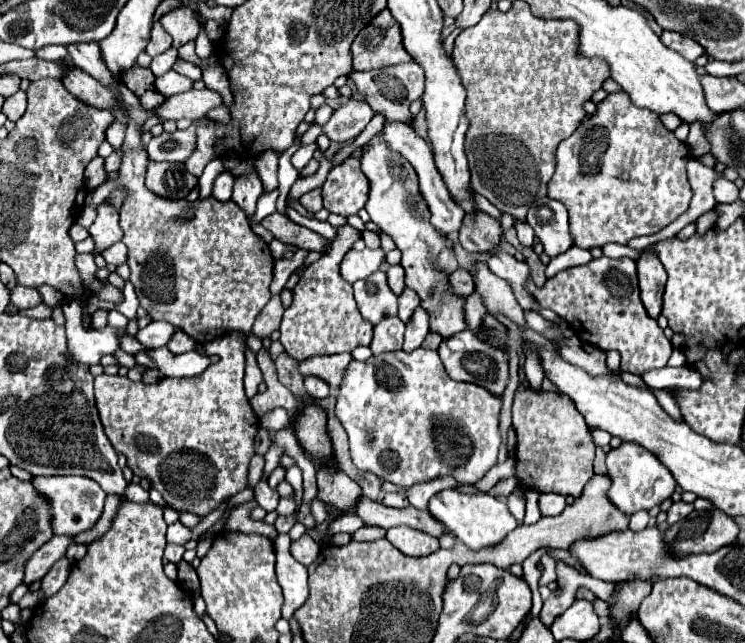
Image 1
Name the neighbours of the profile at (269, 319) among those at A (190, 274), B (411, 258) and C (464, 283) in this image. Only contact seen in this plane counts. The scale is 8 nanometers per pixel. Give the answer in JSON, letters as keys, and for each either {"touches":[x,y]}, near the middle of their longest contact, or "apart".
{"A":{"touches":[261,310]},"B":"apart","C":"apart"}

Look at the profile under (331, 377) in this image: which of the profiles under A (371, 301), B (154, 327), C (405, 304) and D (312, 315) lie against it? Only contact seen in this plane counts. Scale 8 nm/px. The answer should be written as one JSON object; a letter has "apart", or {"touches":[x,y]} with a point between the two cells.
{"A":"apart","B":"apart","C":"apart","D":{"touches":[324,355]}}

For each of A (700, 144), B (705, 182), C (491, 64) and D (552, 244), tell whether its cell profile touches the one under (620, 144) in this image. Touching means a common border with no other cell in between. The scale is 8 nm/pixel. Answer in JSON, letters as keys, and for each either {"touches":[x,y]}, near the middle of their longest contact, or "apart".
{"A":{"touches":[688,150]},"B":{"touches":[680,215]},"C":{"touches":[556,149]},"D":{"touches":[567,218]}}

